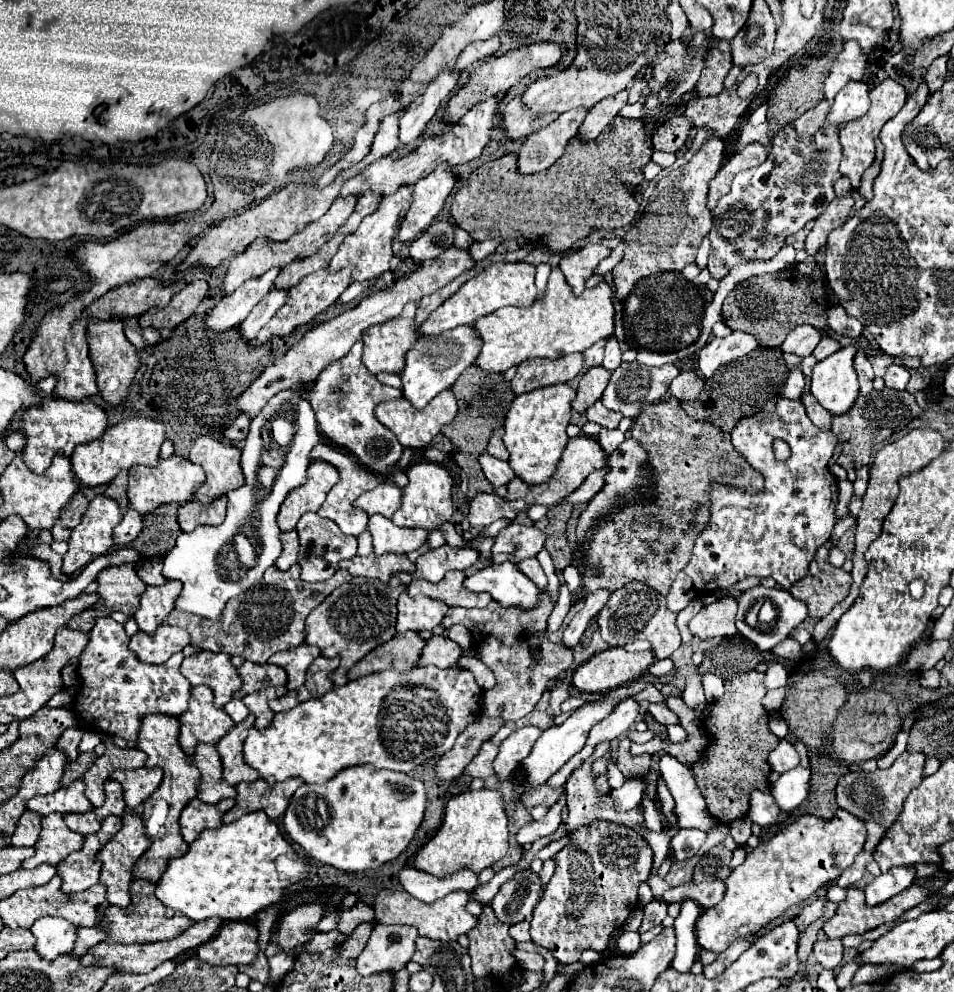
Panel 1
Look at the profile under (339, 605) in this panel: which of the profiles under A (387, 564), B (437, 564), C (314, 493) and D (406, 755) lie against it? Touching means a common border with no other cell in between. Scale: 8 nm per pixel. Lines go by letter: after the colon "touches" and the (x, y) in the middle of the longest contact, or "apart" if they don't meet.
A: touches (370, 577)
B: touches (393, 586)
C: apart
D: touches (341, 684)

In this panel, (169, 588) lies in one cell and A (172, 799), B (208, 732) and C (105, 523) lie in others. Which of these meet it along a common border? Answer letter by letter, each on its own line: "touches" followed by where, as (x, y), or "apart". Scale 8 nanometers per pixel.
A: apart
B: apart
C: apart

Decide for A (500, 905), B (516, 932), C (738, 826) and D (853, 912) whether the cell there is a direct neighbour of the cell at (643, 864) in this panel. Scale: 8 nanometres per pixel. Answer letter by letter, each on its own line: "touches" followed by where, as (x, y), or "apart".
A: touches (538, 903)
B: touches (529, 930)
C: apart
D: apart

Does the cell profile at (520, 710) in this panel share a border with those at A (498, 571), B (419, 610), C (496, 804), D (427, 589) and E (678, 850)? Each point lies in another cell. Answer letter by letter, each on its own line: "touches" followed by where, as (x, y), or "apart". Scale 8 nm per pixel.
A: touches (519, 605)
B: touches (445, 616)
C: apart
D: touches (471, 607)
E: apart

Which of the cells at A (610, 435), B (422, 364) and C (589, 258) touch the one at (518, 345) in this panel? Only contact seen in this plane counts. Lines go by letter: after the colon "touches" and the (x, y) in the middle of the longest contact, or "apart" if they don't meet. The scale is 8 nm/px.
A: apart
B: touches (482, 343)
C: touches (568, 282)

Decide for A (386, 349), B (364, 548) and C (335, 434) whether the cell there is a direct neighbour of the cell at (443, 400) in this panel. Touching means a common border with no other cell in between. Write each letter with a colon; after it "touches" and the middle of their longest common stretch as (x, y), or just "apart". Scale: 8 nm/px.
A: apart
B: apart
C: touches (384, 424)

